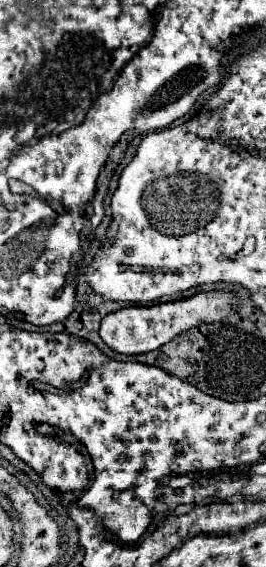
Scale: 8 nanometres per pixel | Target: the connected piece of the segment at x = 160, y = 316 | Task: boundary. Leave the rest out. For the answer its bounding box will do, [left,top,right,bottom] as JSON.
[99,291,237,355]

